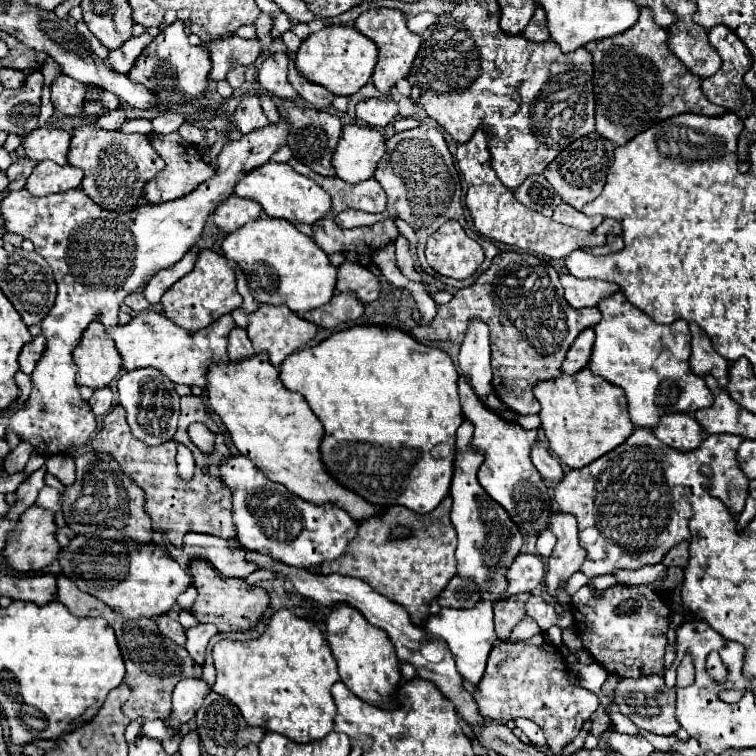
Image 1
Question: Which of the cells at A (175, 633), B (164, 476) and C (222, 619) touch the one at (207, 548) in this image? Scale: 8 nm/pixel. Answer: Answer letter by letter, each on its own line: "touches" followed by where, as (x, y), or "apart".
A: apart
B: touches (203, 532)
C: touches (215, 568)

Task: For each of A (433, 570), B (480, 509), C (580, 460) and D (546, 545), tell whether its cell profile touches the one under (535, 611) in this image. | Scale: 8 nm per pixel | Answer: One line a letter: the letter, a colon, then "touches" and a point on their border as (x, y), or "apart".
A: apart
B: apart
C: apart
D: apart

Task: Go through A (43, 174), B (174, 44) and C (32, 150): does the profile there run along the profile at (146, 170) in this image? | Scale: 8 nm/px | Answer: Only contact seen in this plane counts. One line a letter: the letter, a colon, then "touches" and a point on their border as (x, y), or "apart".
A: touches (81, 171)
B: apart
C: touches (69, 147)

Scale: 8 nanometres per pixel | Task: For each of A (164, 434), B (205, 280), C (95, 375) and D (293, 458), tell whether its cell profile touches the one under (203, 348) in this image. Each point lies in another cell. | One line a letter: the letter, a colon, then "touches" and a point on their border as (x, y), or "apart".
A: touches (153, 368)
B: touches (187, 328)
C: touches (115, 345)
D: touches (208, 369)

